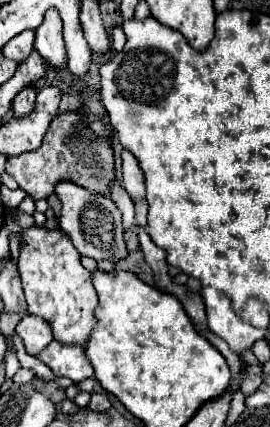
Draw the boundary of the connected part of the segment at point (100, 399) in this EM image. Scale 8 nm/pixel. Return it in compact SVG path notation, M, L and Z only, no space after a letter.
M93 393L93 395L91 395L91 401L89 401L87 407L91 407L93 411L107 411L107 409L111 409L111 403L109 403L107 395Z

